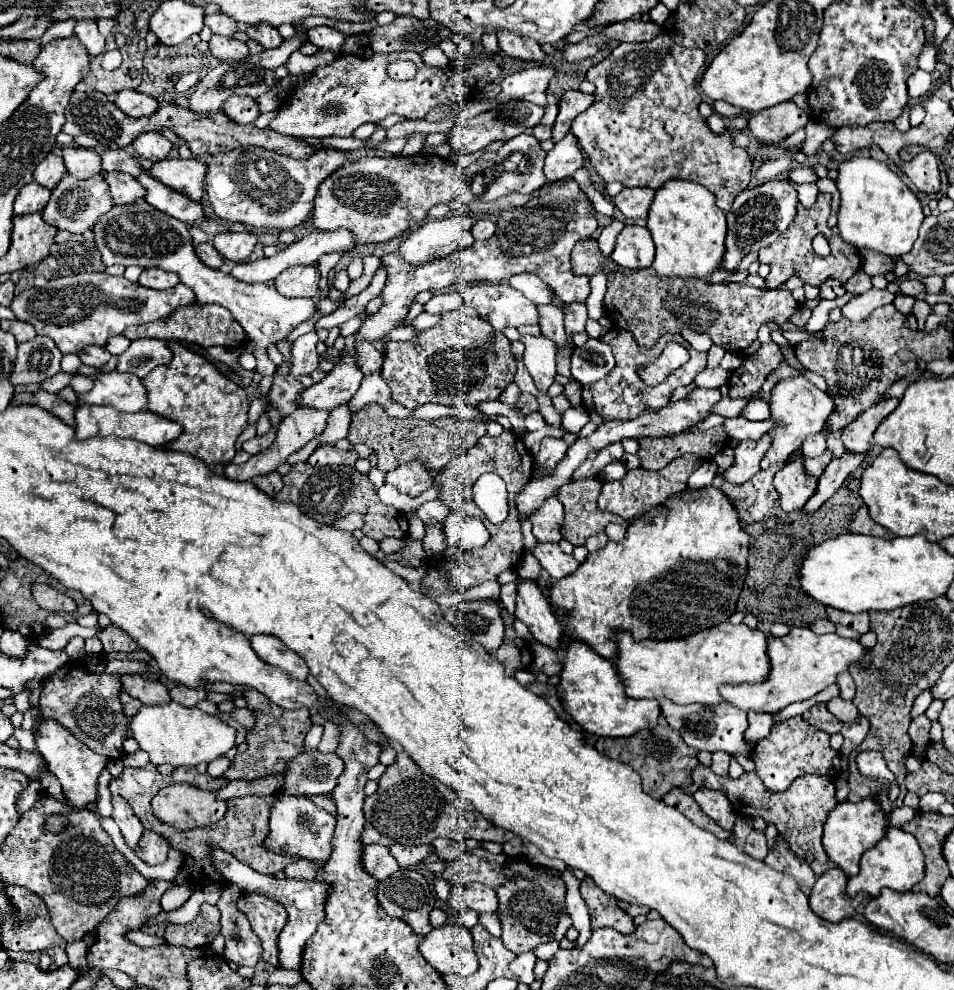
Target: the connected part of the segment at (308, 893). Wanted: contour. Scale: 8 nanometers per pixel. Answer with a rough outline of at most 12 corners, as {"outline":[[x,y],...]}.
{"outline":[[212,851],[216,869],[248,893],[282,903],[280,963],[300,969],[302,949],[324,921],[328,883],[276,879]]}

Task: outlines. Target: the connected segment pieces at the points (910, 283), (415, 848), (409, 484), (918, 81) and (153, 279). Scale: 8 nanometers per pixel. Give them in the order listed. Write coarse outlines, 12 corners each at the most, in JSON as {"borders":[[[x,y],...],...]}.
{"borders":[[[906,279],[900,285],[904,295],[924,293],[926,287],[918,279]],[[392,845],[400,867],[410,867],[434,853],[434,845]],[[410,461],[386,473],[386,483],[418,497],[432,475]],[[916,71],[908,95],[918,101],[934,87],[932,73]],[[144,269],[140,285],[170,289],[180,283],[178,275],[160,269]]]}

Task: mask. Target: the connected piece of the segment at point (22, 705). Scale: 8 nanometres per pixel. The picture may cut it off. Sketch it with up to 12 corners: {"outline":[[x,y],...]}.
{"outline":[[30,689],[12,695],[18,712],[30,707]]}

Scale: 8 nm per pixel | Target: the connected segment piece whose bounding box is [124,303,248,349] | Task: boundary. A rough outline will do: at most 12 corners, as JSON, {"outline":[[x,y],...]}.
{"outline":[[192,303],[124,337],[240,347],[248,335],[220,305]]}

